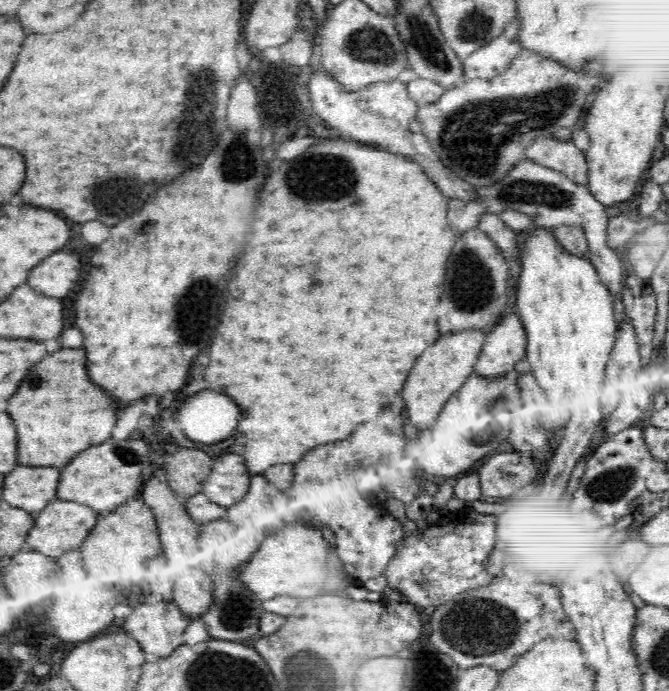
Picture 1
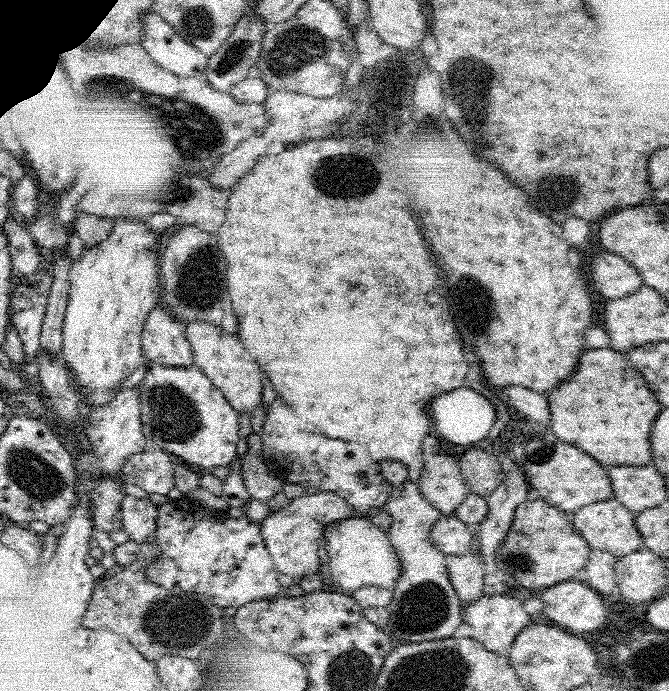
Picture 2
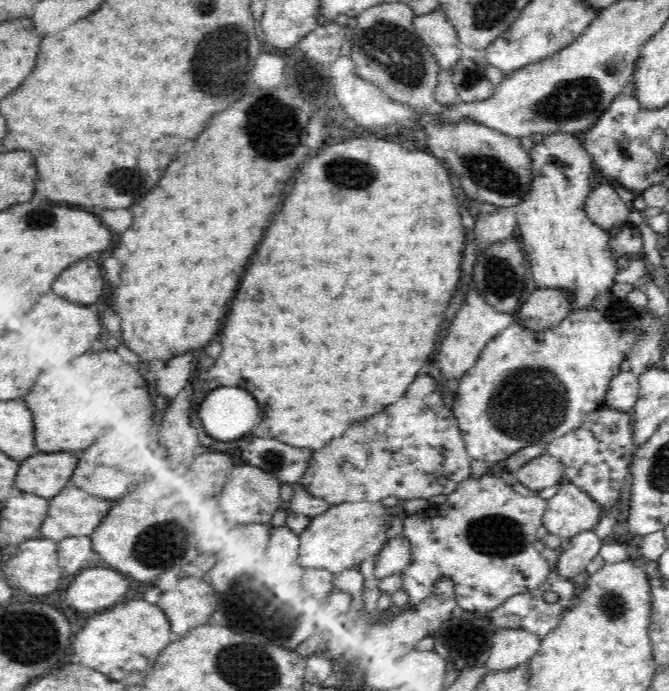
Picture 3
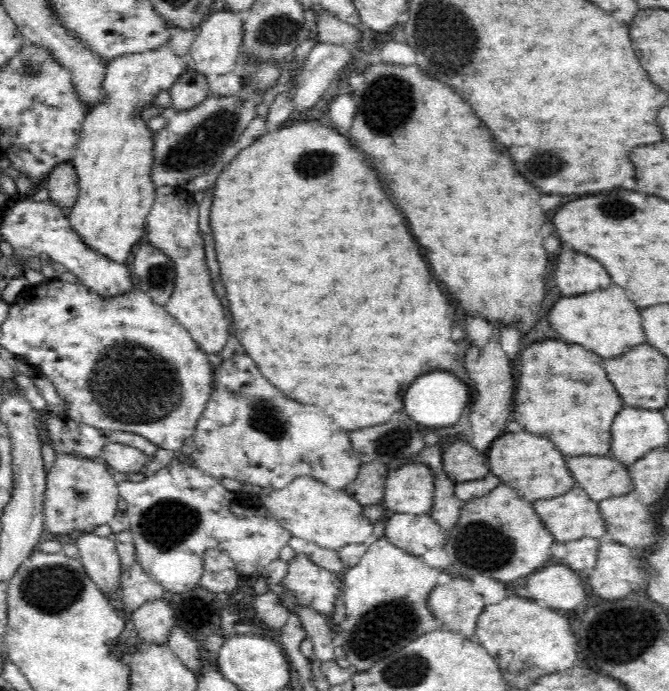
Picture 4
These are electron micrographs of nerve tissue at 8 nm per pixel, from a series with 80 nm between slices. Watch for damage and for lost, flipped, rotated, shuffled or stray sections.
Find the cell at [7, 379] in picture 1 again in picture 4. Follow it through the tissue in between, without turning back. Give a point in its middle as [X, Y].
[638, 377]

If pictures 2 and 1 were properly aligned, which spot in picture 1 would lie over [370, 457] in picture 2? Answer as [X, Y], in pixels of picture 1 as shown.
[305, 455]

